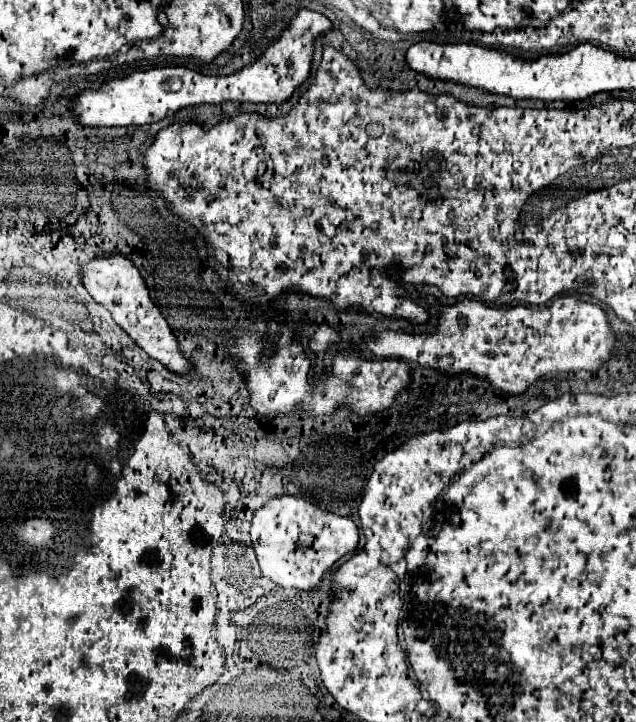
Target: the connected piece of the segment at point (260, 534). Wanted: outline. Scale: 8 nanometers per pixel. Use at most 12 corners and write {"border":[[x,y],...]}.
{"border":[[291,495],[255,509],[265,577],[315,589],[359,543],[349,517]]}

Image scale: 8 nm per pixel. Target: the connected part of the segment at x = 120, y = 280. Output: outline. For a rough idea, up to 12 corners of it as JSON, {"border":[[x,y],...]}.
{"border":[[123,253],[81,269],[89,295],[149,357],[187,373],[145,279]]}

